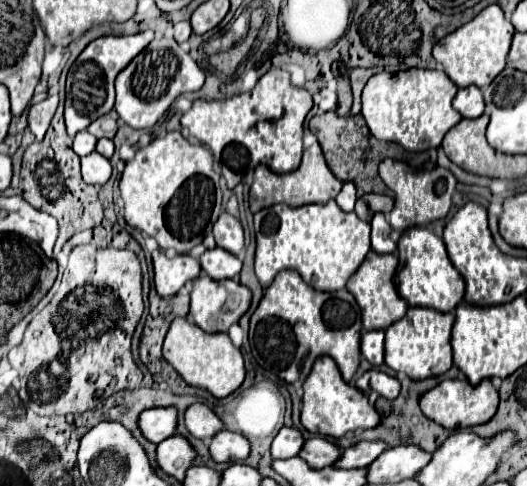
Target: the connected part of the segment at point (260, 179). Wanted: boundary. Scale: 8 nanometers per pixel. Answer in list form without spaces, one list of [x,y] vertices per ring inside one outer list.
[[[315,143],[303,151],[301,165],[291,173],[273,173],[269,167],[259,165],[255,169],[255,181],[249,189],[249,209],[253,213],[257,213],[275,203],[285,203],[289,207],[301,207],[307,203],[327,203],[329,199],[337,197],[341,187],[343,187],[343,183],[329,171],[319,143]]]

